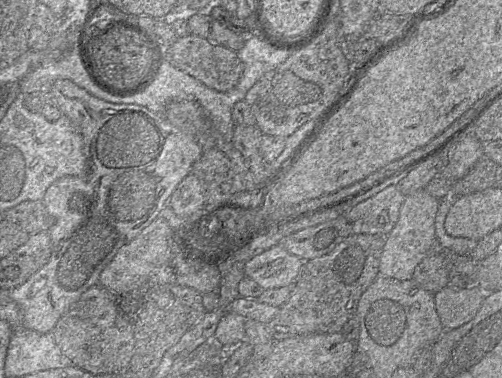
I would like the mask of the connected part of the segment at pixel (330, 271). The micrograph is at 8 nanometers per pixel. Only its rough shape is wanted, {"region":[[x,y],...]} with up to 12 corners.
{"region":[[352,234],[305,261],[272,339],[341,332],[386,237]]}

